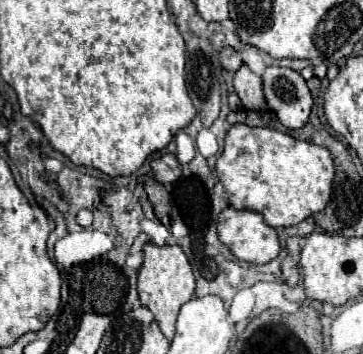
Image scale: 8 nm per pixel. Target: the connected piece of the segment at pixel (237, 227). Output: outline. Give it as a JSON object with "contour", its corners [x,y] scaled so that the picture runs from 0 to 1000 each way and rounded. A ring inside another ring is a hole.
{"contour":[[[636,579],[620,585],[603,602],[603,630],[598,630],[598,664],[603,681],[658,732],[675,743],[697,743],[697,749],[719,749],[719,743],[741,743],[747,732],[763,726],[774,692],[763,675],[763,653],[741,636],[730,636],[719,602],[708,596],[686,596],[686,590],[642,590]]]}

